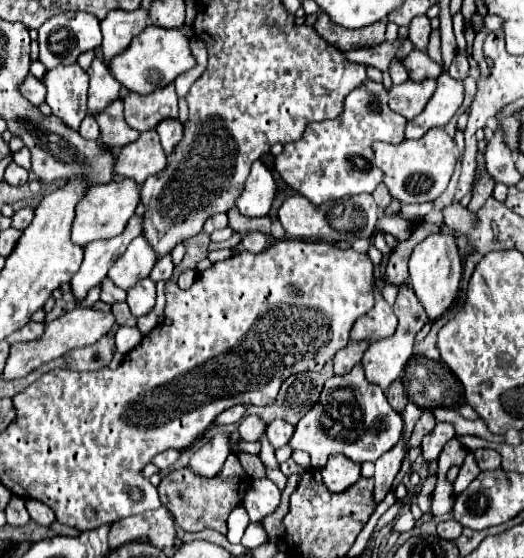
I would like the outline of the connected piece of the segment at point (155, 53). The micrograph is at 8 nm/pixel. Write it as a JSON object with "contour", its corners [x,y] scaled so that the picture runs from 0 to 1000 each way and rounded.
{"contour":[[[279,47],[263,65],[252,68],[248,82],[210,108],[210,133],[248,165],[286,168],[302,158],[328,151],[344,133],[359,129],[374,108],[363,97],[359,72],[366,65],[366,47],[347,50],[305,50],[305,47]]]}

